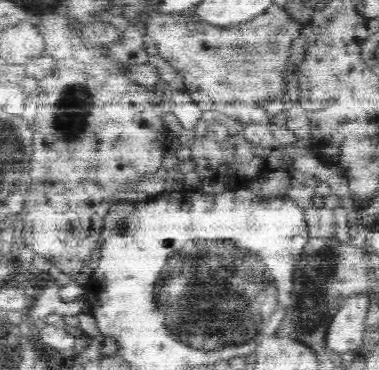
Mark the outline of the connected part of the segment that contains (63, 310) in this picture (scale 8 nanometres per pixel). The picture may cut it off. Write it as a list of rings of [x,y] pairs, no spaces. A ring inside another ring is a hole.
[[[56,280],[42,283],[43,294],[39,294],[35,304],[24,311],[27,318],[36,322],[38,319],[45,320],[45,317],[51,313],[58,313],[62,316],[81,314],[81,308],[86,306],[85,299],[65,303],[59,297],[59,289],[60,286],[57,285]]]

